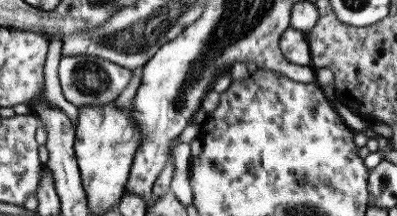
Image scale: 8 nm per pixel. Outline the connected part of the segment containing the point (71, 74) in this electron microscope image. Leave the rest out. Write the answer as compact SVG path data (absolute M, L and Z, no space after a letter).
M74 55L61 57L57 67L59 85L66 102L83 108L88 106L102 106L112 102L130 82L132 71L121 68L106 60L89 55Z

